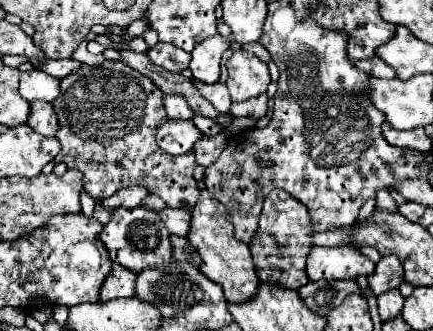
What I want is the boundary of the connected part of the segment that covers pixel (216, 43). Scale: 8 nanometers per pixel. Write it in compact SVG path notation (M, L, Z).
M222 35L208 37L200 45L196 45L192 51L192 61L188 65L188 69L192 71L192 77L200 83L218 83L220 57L228 47L230 47L230 41Z

